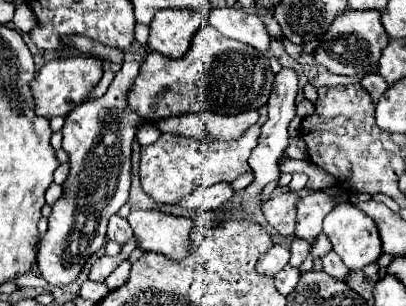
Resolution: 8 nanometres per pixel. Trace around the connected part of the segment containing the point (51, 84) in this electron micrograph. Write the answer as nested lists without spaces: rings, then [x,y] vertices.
[[[67,56],[47,60],[35,76],[35,80],[31,82],[31,90],[37,100],[37,114],[45,118],[69,114],[77,104],[81,104],[87,98],[87,94],[101,80],[101,76],[103,60],[97,56]]]

